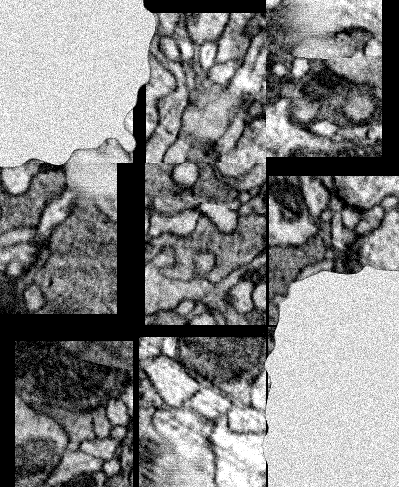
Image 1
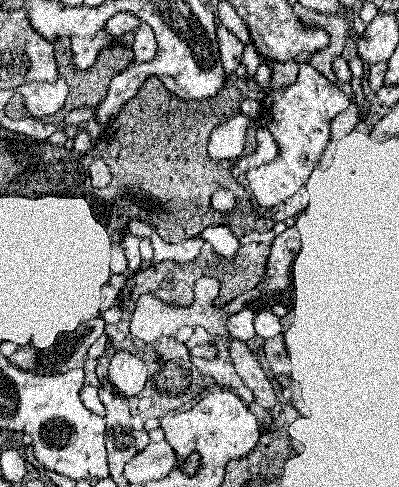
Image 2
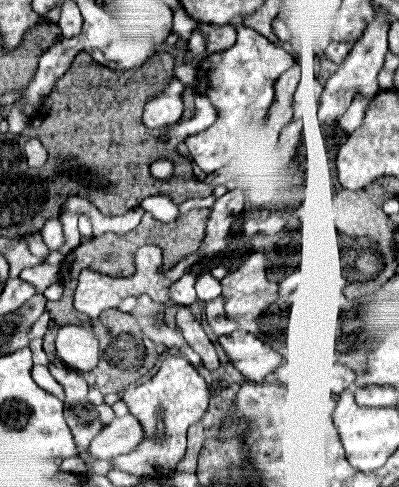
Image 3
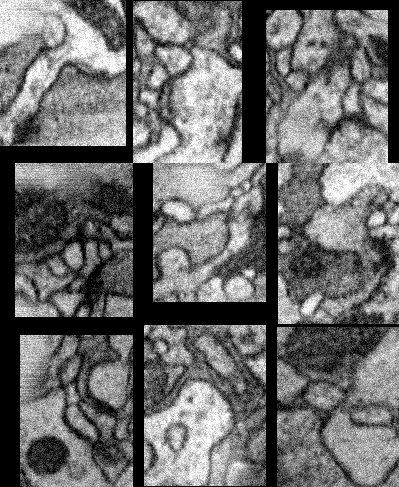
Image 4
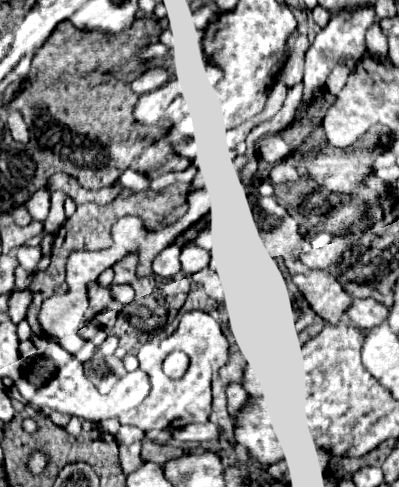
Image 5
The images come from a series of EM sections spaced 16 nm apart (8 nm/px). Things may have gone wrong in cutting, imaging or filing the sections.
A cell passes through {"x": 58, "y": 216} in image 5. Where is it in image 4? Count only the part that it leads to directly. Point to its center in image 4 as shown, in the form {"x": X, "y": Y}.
{"x": 92, "y": 262}

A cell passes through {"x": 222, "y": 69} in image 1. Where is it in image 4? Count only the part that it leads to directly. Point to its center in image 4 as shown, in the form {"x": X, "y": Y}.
{"x": 297, "y": 81}

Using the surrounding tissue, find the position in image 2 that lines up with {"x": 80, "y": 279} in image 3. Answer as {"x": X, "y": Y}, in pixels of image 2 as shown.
{"x": 139, "y": 304}

